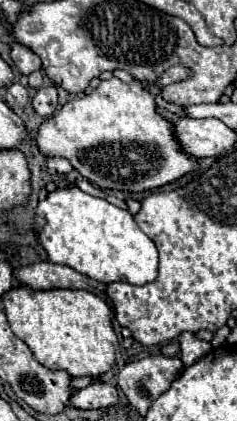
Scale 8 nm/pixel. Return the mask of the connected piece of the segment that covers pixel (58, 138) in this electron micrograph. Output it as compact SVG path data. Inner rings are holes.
M175 65L165 71L165 75L159 79L159 83L149 85L151 91L145 91L145 85L139 81L133 83L123 83L117 77L109 81L101 81L99 87L91 95L83 95L77 99L71 99L61 107L57 115L51 119L45 119L39 125L35 143L39 147L39 153L45 157L63 157L67 159L85 179L89 179L93 185L99 185L101 189L115 189L115 191L129 191L129 193L139 193L139 191L149 191L163 187L185 173L193 171L197 167L197 161L193 157L187 157L179 143L175 141L173 133L173 123L163 119L161 115L155 113L155 95L163 85L181 81L189 77L189 69Z

